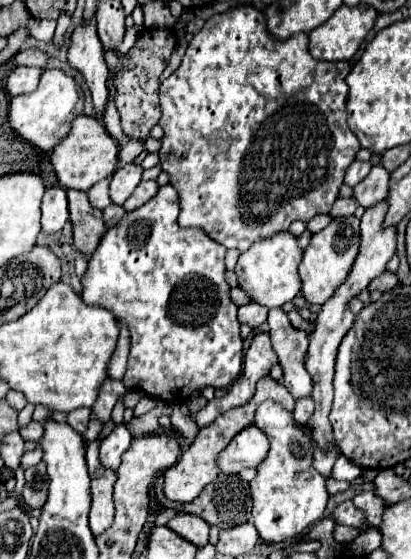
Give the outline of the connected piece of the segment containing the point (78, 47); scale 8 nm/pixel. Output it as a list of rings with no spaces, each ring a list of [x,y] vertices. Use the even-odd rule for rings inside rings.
[[[95,20],[89,24],[81,22],[81,26],[71,36],[71,48],[69,48],[69,64],[79,70],[91,90],[95,114],[101,120],[105,116],[105,108],[109,102],[109,90],[107,90],[107,62],[103,56],[103,44],[97,36]]]

